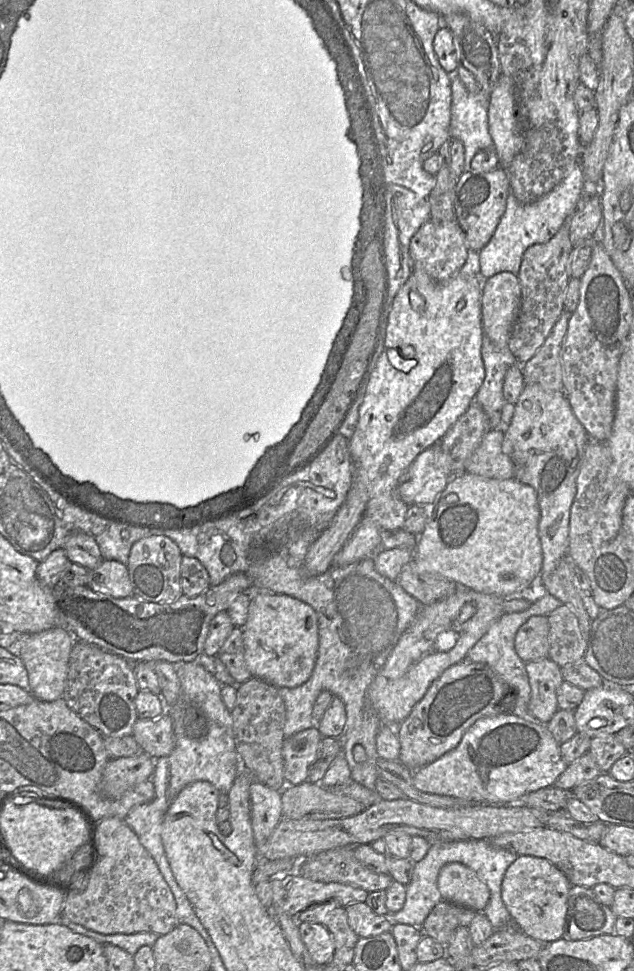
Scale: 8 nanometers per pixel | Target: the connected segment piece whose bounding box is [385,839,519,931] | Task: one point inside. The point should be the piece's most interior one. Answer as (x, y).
(490, 863)

